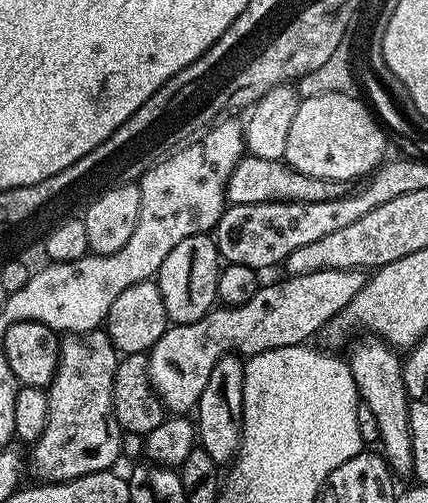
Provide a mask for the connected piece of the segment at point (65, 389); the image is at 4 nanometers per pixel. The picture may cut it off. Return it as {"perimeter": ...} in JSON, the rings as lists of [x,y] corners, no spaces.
{"perimeter":[[[98,328],[88,334],[60,339],[57,371],[47,390],[47,428],[41,439],[32,447],[33,466],[41,477],[38,479],[49,484],[69,482],[72,478],[98,474],[116,467],[117,457],[121,454],[122,435],[113,434],[111,415],[113,377],[118,361],[119,353],[114,349],[104,329]]]}

